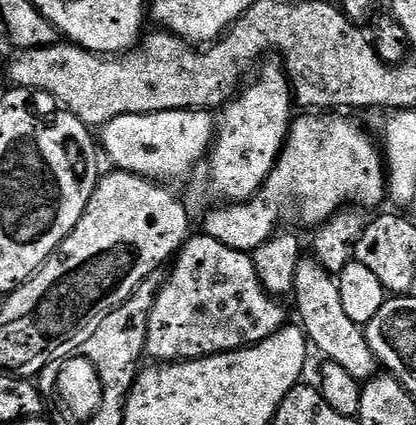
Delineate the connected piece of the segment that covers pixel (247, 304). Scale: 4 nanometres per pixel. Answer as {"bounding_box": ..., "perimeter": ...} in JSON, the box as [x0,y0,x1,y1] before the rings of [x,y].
{"bounding_box":[145,235,286,362],"perimeter":[[[190,235],[177,250],[172,265],[173,270],[170,271],[169,277],[167,273],[161,282],[155,307],[151,307],[151,319],[147,319],[145,353],[153,356],[154,362],[194,361],[216,353],[247,349],[250,345],[260,345],[261,341],[270,337],[275,330],[286,328],[285,309],[281,306],[284,304],[270,297],[261,286],[250,254],[227,247],[219,243],[219,239]]]}

